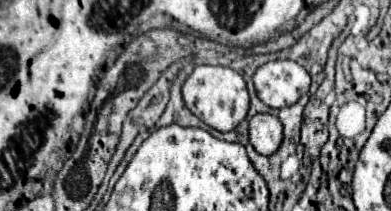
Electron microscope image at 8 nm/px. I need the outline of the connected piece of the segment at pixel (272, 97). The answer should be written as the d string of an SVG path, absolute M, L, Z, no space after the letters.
M270 60L254 74L254 90L270 108L284 108L308 94L310 74L290 60Z

